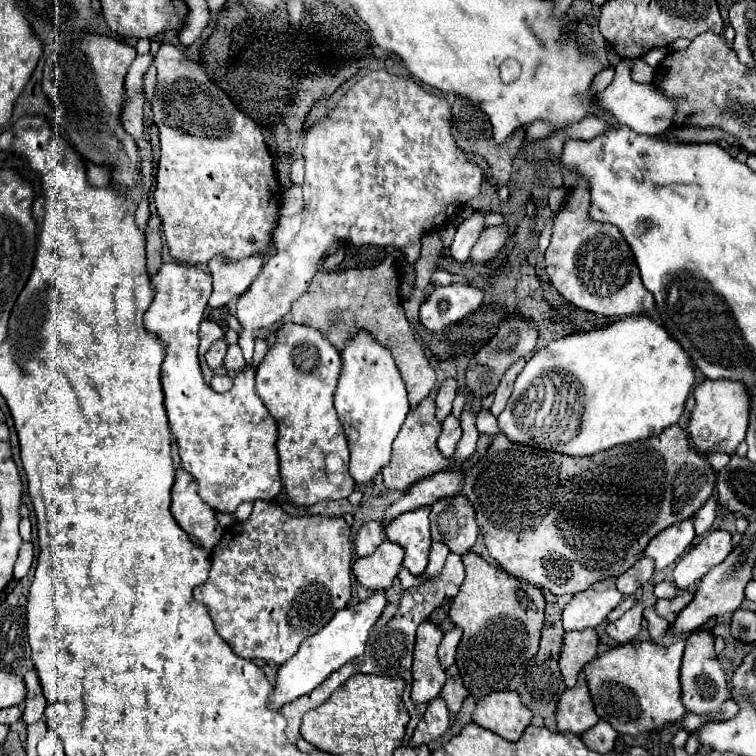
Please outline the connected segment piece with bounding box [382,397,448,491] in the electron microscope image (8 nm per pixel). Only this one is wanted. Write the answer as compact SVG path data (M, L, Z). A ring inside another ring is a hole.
M430 397L422 399L420 405L408 413L404 427L400 431L400 435L396 437L396 443L392 447L392 461L388 467L384 467L382 477L384 477L384 485L388 489L396 489L396 491L406 491L410 485L414 485L416 481L434 475L442 469L448 467L448 461L444 457L440 457L440 453L436 451L436 439L442 431L442 423L436 419L434 415L434 401Z

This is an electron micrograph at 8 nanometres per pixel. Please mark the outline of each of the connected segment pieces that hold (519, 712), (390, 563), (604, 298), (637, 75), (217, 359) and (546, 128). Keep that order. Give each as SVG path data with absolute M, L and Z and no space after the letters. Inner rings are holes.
M492 691L484 695L472 713L474 723L506 741L518 741L532 717L534 713L522 705L516 691Z
M386 539L372 555L356 559L354 575L362 587L372 591L384 591L392 587L392 581L400 571L402 559L404 549Z
M580 179L570 191L566 205L556 215L550 245L546 249L546 273L558 293L584 311L604 317L650 315L656 307L656 301L640 281L634 253L618 227L610 223L598 223L588 215L588 187L588 181Z
M638 61L636 69L632 69L632 79L636 83L652 83L652 77L654 77L654 69L646 61Z
M218 339L206 353L206 363L210 369L218 369L222 365L222 359L226 355L226 349L228 349L228 343L226 339Z
M534 121L532 125L526 127L528 135L526 135L526 141L534 141L538 137L546 137L548 133L552 133L552 125L548 121Z

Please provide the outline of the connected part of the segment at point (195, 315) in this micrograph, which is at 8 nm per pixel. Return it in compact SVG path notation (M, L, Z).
M166 261L152 281L156 287L156 297L144 315L144 327L168 343L168 353L162 363L162 387L164 387L164 403L166 403L172 437L176 439L178 445L180 467L192 475L192 479L198 483L200 499L206 505L210 505L216 513L232 515L242 503L254 503L258 499L272 501L284 489L284 483L278 473L278 455L276 455L278 427L272 415L268 413L268 409L260 403L260 399L254 393L256 371L252 367L242 369L234 377L234 387L228 393L212 391L210 385L204 383L200 371L198 325L204 319L206 303L208 297L212 295L212 277L194 265Z

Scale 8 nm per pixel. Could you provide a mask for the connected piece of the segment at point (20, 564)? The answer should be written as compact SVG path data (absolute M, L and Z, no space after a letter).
M26 541L26 543L22 543L22 547L20 547L20 555L18 555L18 561L16 561L16 567L14 567L14 577L16 577L16 579L22 579L22 577L28 573L30 565L32 565L32 559L34 559L32 543Z

